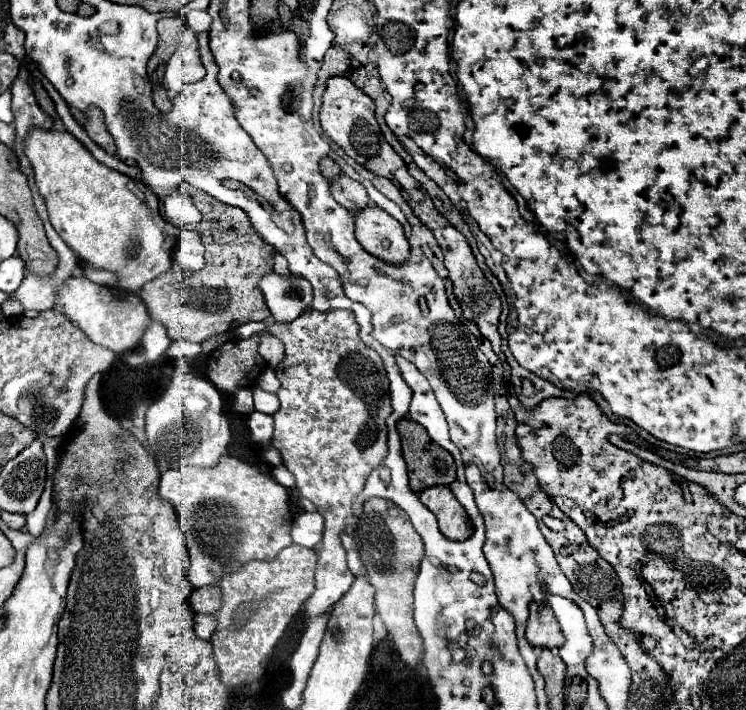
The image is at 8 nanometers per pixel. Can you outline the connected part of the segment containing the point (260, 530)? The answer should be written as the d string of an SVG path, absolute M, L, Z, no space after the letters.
M222 456L218 466L208 470L198 470L192 466L172 468L162 474L160 496L174 504L178 512L178 522L182 534L188 534L186 548L190 556L188 578L194 588L218 586L224 574L236 572L252 560L272 560L276 554L292 544L292 514L288 510L288 492L272 476L260 472L256 466L250 466L234 456Z

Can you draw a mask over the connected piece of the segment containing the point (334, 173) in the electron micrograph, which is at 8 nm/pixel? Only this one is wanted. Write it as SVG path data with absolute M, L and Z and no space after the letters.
M322 158L320 160L320 172L322 172L322 176L324 178L328 178L328 180L334 180L334 178L338 178L340 176L340 166L332 160L332 158Z

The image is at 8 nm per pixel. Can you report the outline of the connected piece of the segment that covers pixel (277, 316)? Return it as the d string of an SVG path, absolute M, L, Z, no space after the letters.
M272 272L260 280L260 288L264 292L266 306L270 308L276 322L292 322L304 314L312 302L312 286L308 286L304 280L294 278L292 274L288 278L282 278Z

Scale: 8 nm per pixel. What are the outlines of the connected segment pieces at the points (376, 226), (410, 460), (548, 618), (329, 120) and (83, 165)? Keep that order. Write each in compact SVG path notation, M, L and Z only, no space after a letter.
M368 206L368 210L356 214L356 240L366 252L384 262L404 264L410 258L410 246L400 222L378 206Z
M414 420L398 422L402 438L402 454L408 464L410 488L420 492L428 486L448 486L456 480L456 466L450 452L434 444L428 432Z
M530 602L526 638L532 646L542 646L542 648L560 648L562 646L564 634L560 630L560 624L558 624L550 604Z
M334 76L326 84L322 110L320 110L320 124L322 130L358 164L362 164L366 170L378 176L396 176L396 174L408 174L406 164L402 158L394 152L394 148L386 142L386 138L380 132L380 126L374 118L374 102L368 98L360 88L356 88L348 78Z
M32 130L26 138L26 156L32 162L36 184L46 200L52 226L84 264L116 274L118 288L126 292L138 292L146 282L170 270L172 250L178 244L180 228L160 216L160 200L150 188L142 186L144 196L132 190L132 184L140 180L132 180L130 176L100 164L74 136L70 136L70 132Z

